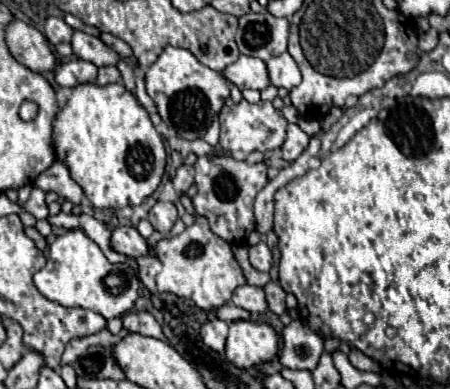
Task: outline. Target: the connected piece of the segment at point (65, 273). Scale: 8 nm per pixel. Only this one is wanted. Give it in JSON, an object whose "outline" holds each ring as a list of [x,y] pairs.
{"outline":[[[70,230],[48,246],[46,264],[34,274],[38,292],[64,308],[86,308],[104,318],[124,316],[134,308],[140,280],[128,264],[110,264],[104,252],[84,232]]]}

